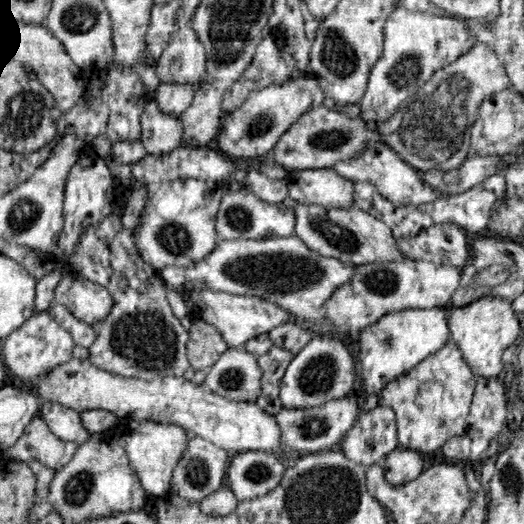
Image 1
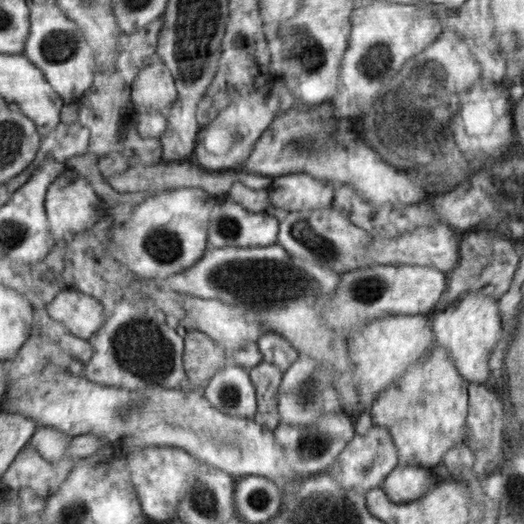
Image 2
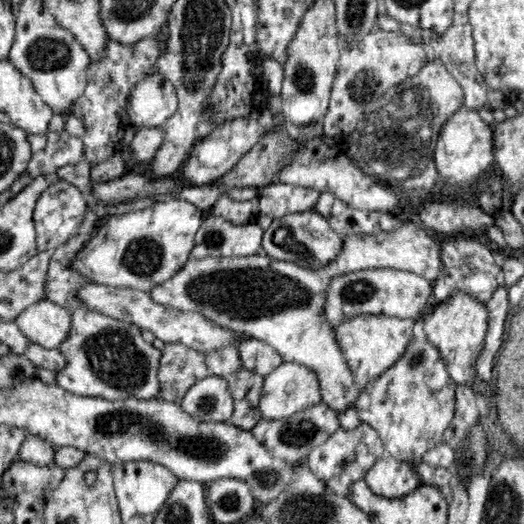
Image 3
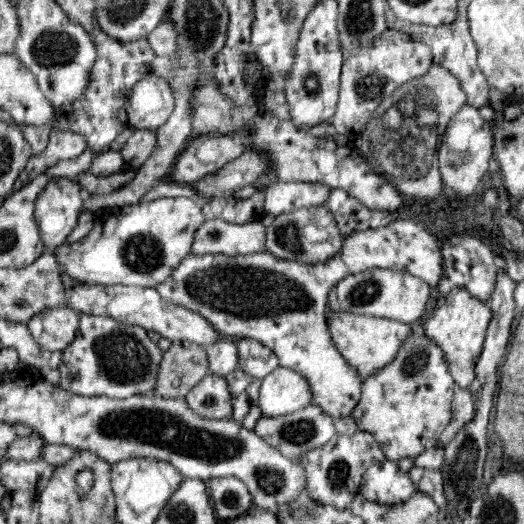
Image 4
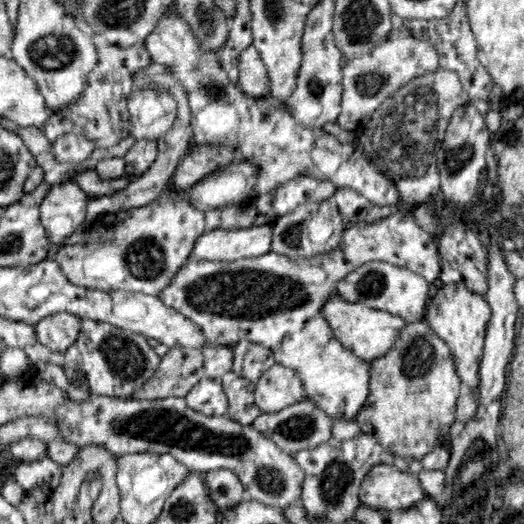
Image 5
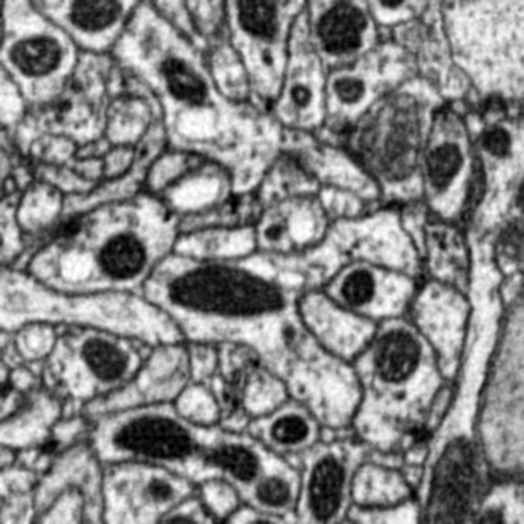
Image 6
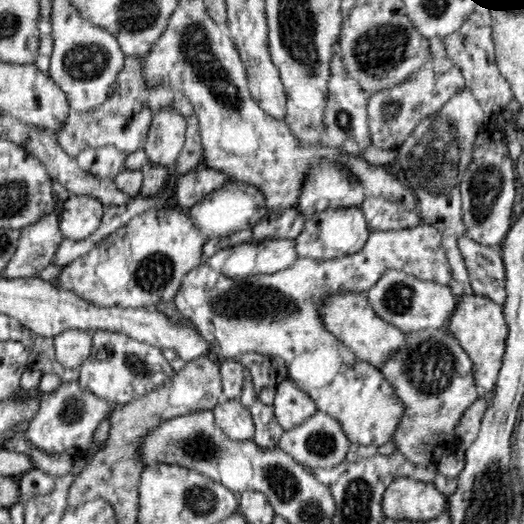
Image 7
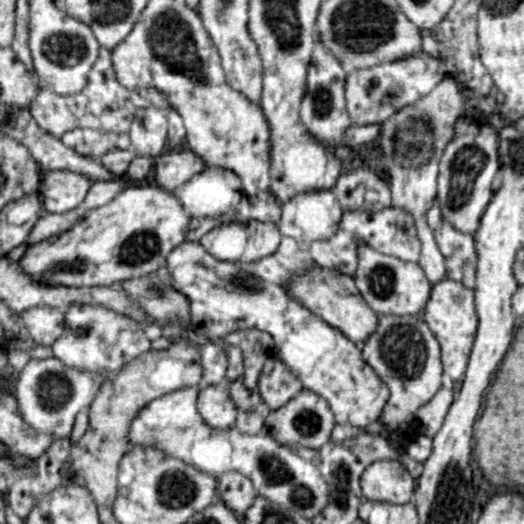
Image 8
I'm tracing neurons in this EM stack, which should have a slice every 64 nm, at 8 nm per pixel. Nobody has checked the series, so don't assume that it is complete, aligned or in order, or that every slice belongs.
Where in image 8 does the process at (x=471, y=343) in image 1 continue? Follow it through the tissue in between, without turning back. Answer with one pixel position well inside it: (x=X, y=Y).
(x=452, y=315)

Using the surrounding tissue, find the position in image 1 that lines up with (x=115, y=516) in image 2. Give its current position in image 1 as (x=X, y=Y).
(x=117, y=490)

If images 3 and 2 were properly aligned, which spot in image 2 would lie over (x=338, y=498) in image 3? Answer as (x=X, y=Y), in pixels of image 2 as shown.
(x=358, y=508)

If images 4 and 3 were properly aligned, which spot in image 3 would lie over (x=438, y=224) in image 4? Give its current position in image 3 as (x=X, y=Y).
(x=437, y=223)

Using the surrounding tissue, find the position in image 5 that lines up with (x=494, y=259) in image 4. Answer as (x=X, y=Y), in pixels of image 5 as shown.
(x=491, y=257)

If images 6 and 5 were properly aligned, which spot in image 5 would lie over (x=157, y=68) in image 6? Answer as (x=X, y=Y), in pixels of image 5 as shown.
(x=182, y=66)

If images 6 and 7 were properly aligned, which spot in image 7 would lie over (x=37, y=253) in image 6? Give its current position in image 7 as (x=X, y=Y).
(x=79, y=265)

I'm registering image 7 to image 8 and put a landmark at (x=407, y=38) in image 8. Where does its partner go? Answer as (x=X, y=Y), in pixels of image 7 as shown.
(x=426, y=56)

